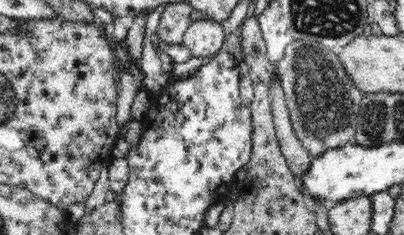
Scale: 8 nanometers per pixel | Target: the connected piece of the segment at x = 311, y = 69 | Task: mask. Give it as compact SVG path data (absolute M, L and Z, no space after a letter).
M294 40L279 65L293 131L311 157L353 143L365 93L350 79L337 51L317 42Z

